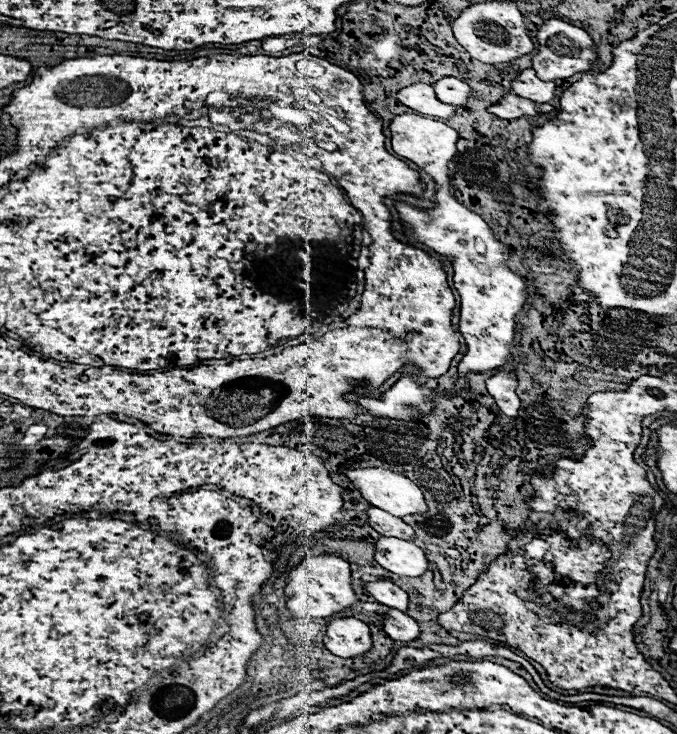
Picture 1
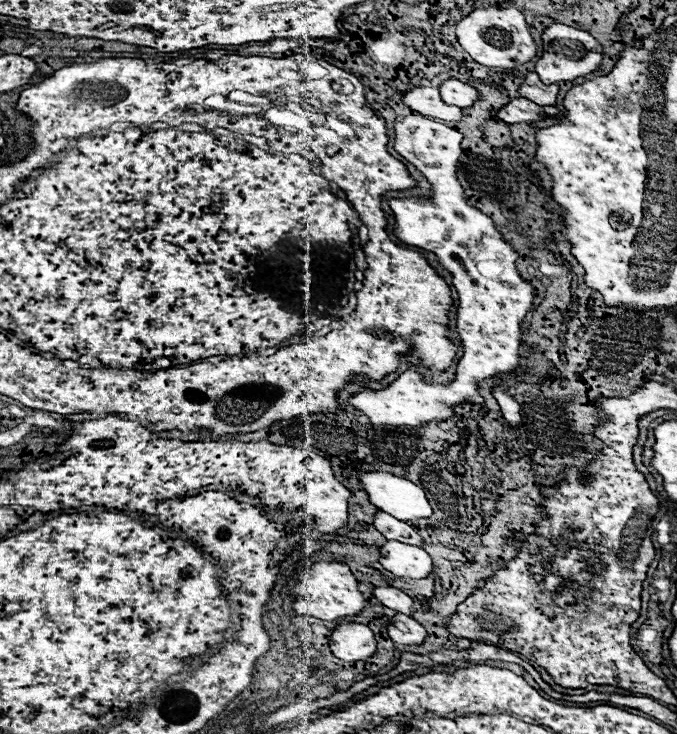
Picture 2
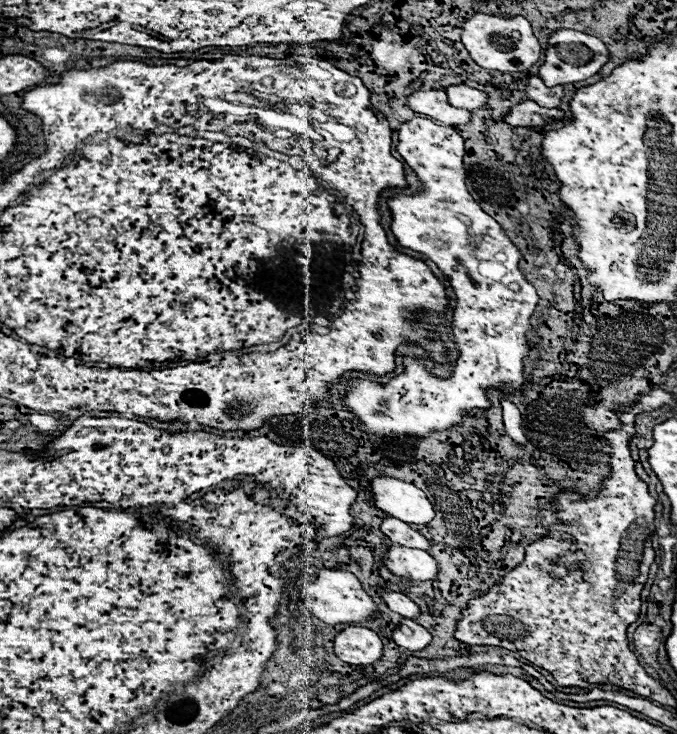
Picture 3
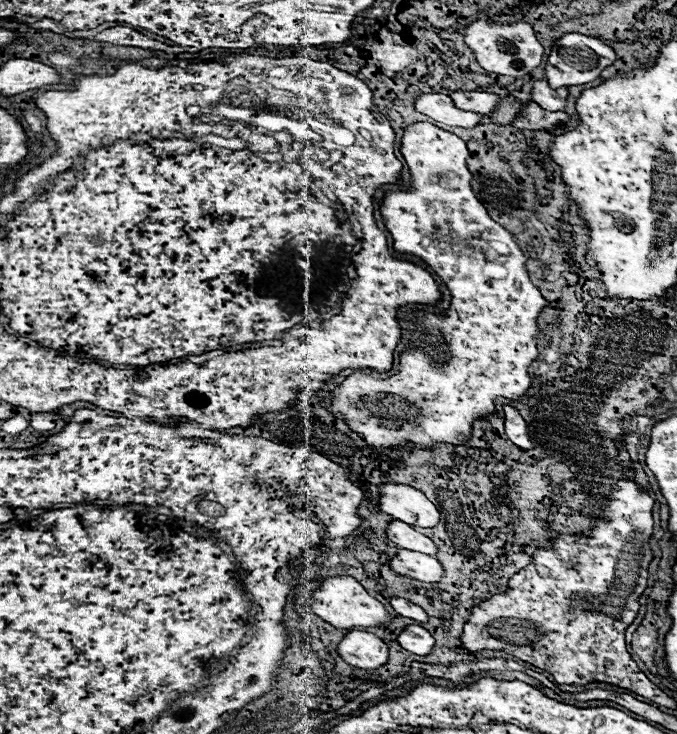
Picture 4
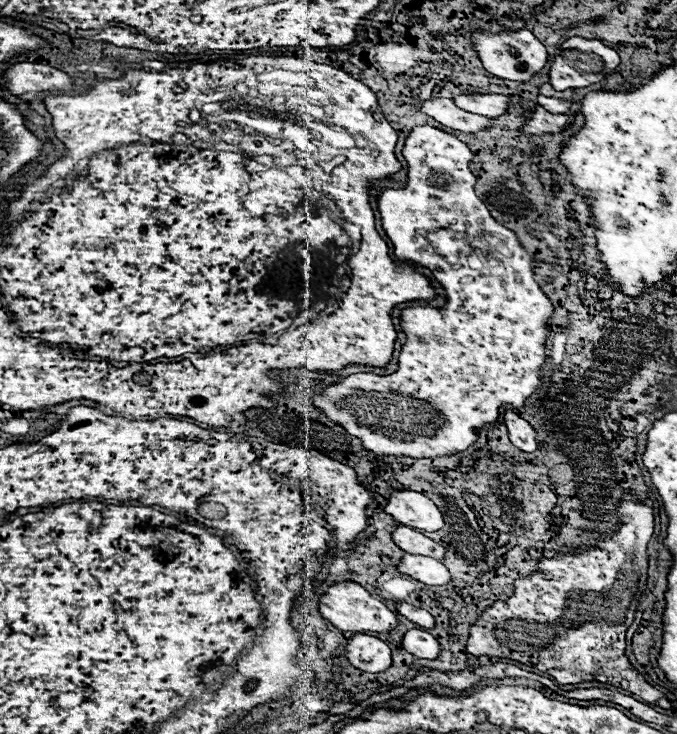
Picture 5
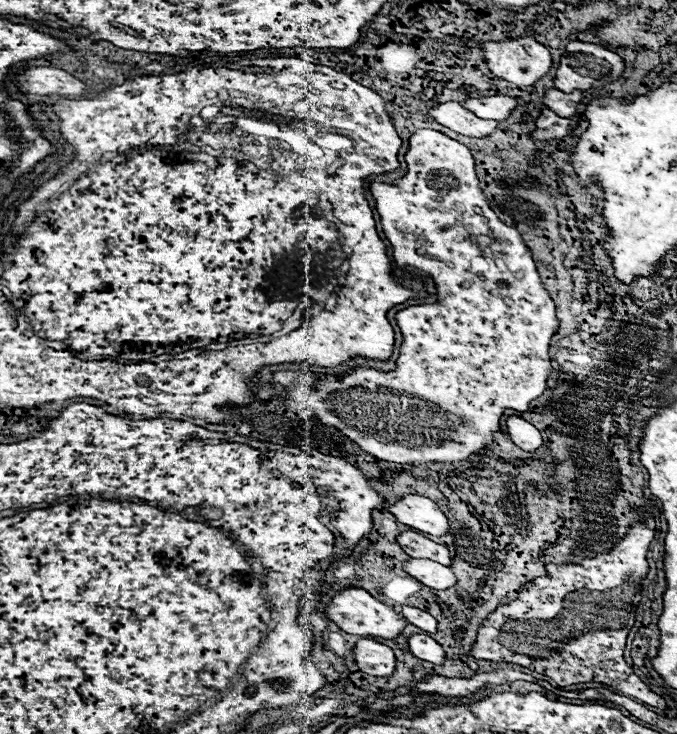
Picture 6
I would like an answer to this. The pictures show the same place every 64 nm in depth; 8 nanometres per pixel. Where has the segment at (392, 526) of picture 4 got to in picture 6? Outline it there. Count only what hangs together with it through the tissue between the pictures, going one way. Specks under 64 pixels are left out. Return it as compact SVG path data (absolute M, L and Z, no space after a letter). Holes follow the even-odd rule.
M406 530L406 532L398 534L396 540L402 546L402 550L408 556L412 556L412 558L428 558L428 560L440 562L444 566L450 566L450 552L448 552L448 548L428 540L424 534L420 534L416 530Z

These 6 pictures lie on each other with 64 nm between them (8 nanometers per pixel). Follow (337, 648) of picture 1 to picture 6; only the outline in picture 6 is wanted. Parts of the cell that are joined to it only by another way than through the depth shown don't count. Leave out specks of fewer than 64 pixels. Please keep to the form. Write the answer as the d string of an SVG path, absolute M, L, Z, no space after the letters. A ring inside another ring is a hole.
M360 638L352 648L352 656L356 666L370 676L390 676L394 672L396 660L392 648L372 638Z

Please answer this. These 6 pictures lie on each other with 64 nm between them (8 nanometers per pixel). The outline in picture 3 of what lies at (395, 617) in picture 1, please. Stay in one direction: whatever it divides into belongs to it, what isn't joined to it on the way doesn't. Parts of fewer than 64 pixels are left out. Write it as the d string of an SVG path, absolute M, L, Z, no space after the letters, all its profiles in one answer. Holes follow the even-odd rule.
M402 618L396 632L392 632L392 640L398 646L408 648L408 650L424 650L430 644L432 636L424 626L416 624L410 618Z

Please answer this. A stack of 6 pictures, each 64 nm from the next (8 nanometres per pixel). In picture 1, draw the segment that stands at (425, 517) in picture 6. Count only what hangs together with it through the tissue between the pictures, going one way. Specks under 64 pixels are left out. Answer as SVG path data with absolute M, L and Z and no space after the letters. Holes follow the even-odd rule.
M356 468L348 470L346 476L372 506L382 508L392 516L402 518L428 510L422 490L400 472L386 468Z

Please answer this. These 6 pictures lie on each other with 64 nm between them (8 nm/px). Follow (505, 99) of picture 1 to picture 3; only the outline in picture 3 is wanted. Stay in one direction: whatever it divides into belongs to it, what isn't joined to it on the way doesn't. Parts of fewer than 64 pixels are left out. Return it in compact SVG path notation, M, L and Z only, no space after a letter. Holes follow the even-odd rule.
M522 100L520 104L512 106L510 112L504 116L504 122L510 124L510 126L542 126L550 120L558 120L558 118L564 118L564 112L562 110L548 110L548 108L542 108L538 106L536 102L532 100Z

